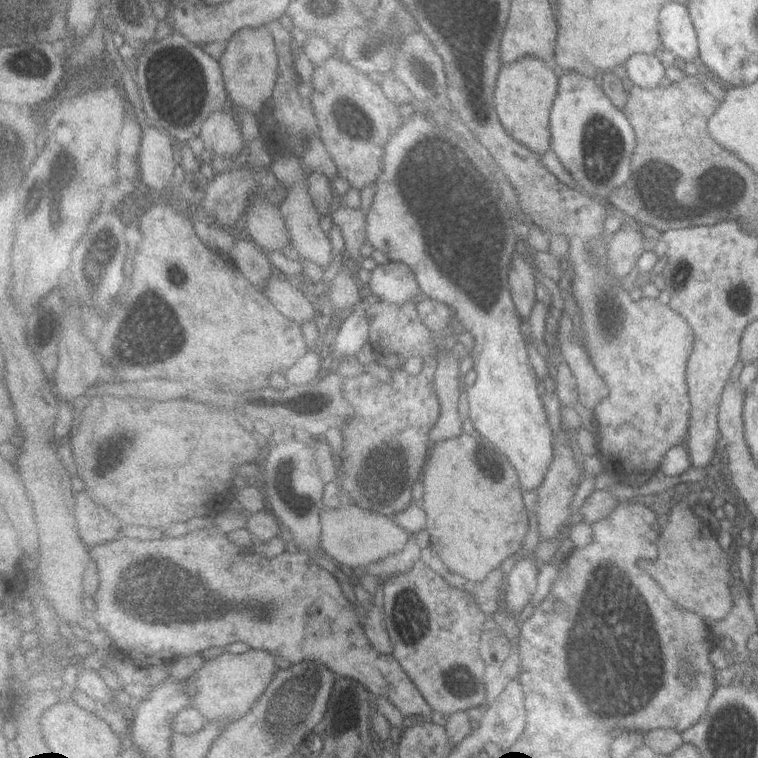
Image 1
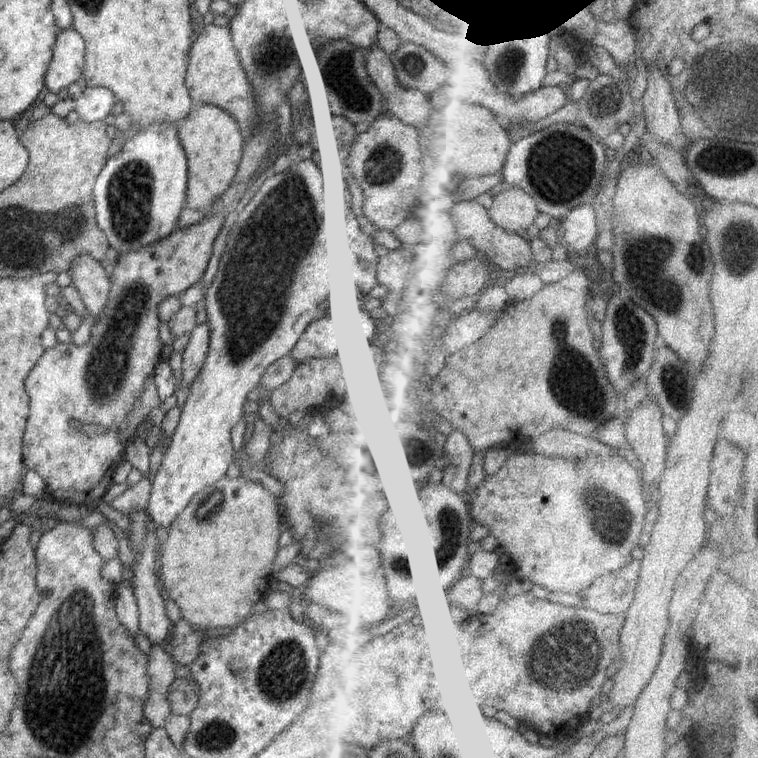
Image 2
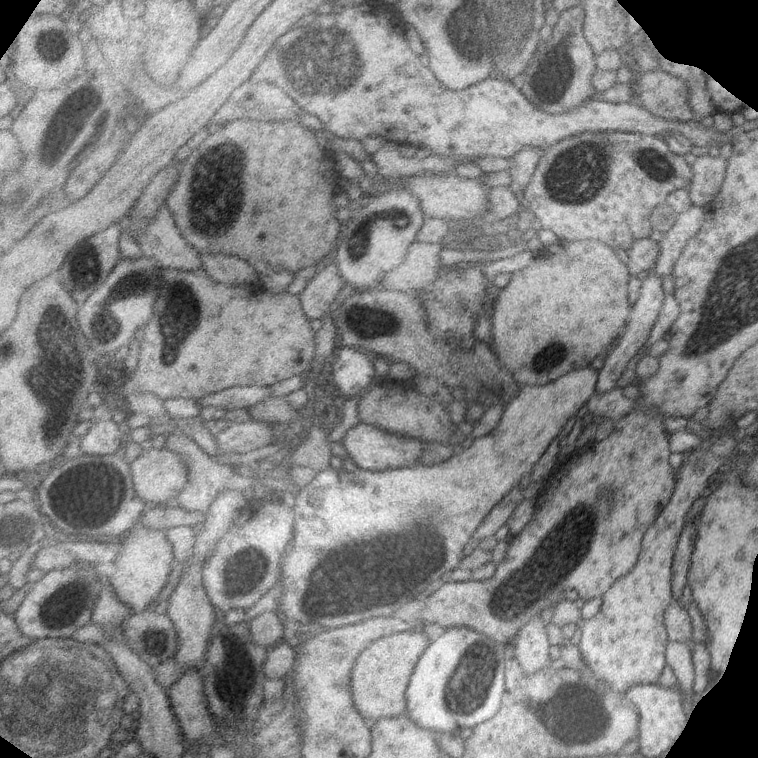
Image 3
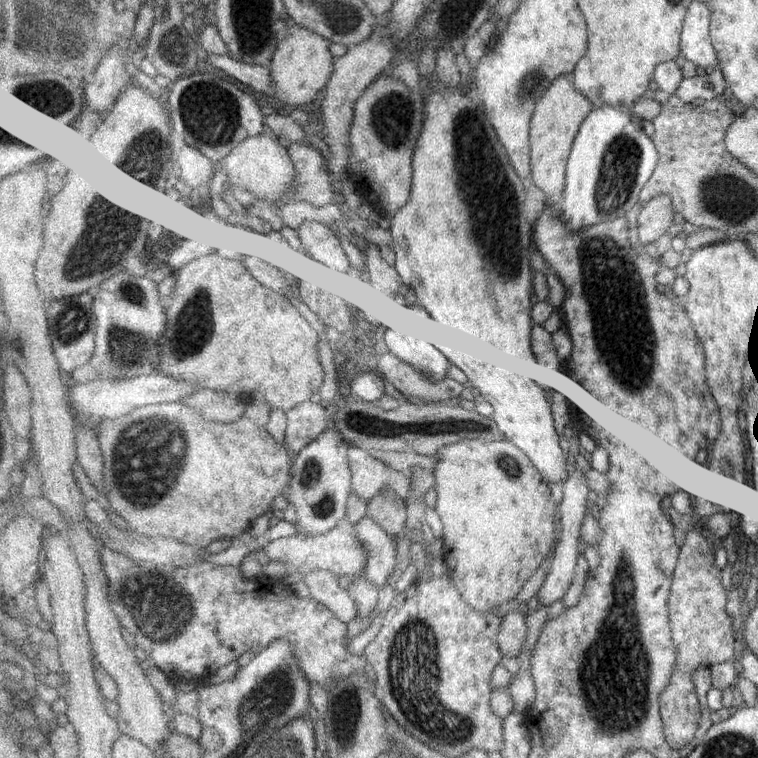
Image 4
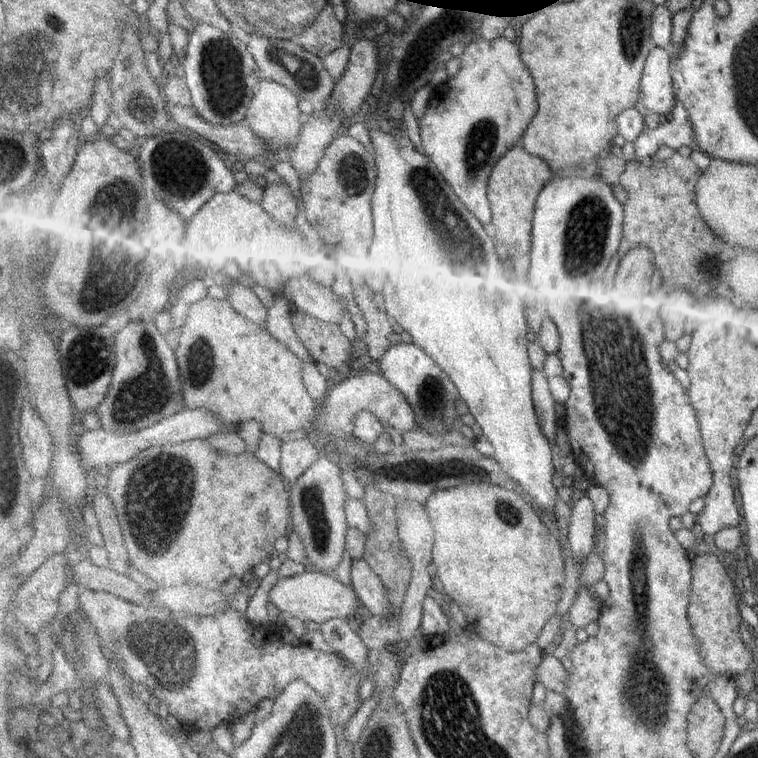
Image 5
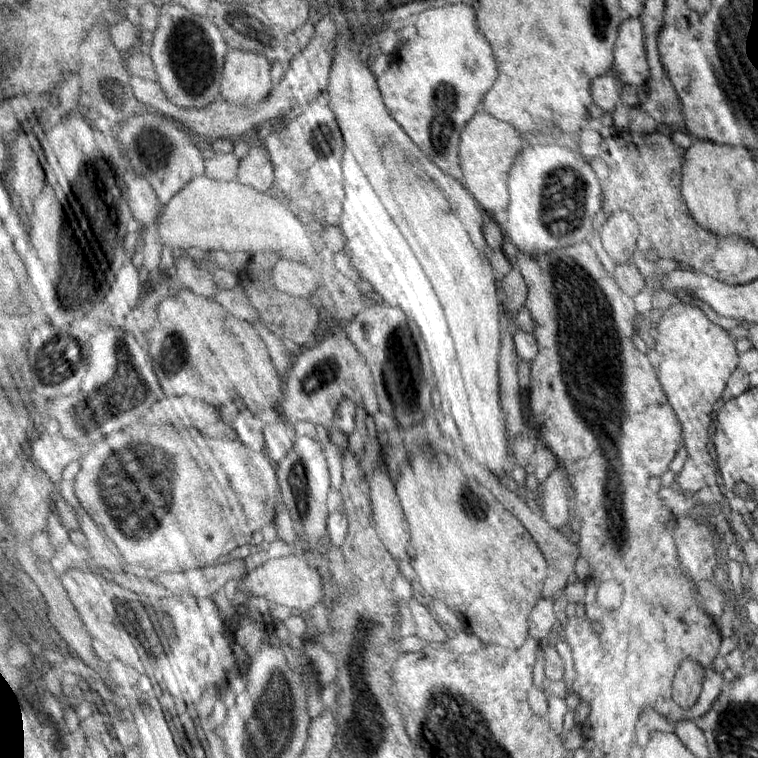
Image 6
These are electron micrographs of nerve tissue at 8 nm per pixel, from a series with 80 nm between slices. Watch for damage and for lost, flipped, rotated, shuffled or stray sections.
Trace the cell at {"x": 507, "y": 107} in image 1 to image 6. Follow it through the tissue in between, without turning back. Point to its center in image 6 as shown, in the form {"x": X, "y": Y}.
{"x": 491, "y": 141}

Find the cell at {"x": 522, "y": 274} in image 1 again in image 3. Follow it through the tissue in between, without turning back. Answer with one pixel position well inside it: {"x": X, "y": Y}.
{"x": 501, "y": 515}

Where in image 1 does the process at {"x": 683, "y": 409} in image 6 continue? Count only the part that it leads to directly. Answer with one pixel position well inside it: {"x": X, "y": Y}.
{"x": 721, "y": 283}

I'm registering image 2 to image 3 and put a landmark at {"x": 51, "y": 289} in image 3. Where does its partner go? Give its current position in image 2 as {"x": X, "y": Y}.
{"x": 688, "y": 334}

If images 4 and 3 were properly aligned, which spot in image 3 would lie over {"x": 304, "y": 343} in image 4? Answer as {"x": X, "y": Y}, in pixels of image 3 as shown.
{"x": 277, "y": 365}

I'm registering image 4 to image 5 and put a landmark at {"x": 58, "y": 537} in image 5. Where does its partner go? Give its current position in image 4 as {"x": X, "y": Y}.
{"x": 46, "y": 486}

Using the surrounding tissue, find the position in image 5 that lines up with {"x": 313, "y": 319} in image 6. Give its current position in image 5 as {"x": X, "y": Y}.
{"x": 351, "y": 353}

